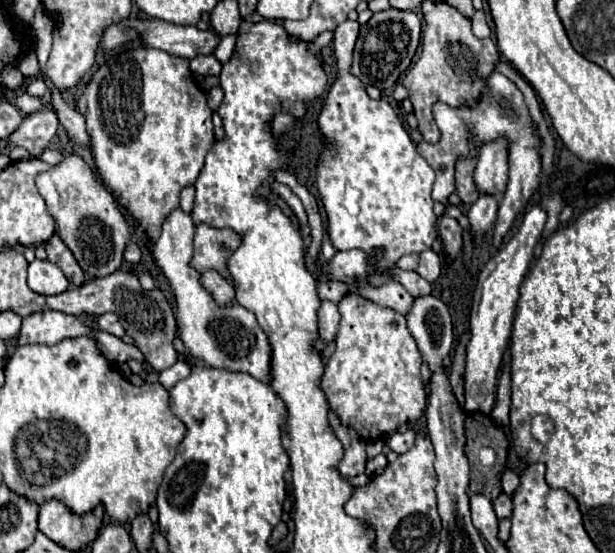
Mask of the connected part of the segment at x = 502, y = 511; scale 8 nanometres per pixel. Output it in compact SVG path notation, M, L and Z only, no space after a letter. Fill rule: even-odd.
M499 495L495 501L493 501L493 507L495 507L495 513L497 513L497 519L501 521L501 519L507 519L507 517L511 517L511 511L513 511L513 503L511 503L511 499L507 497L507 495Z

